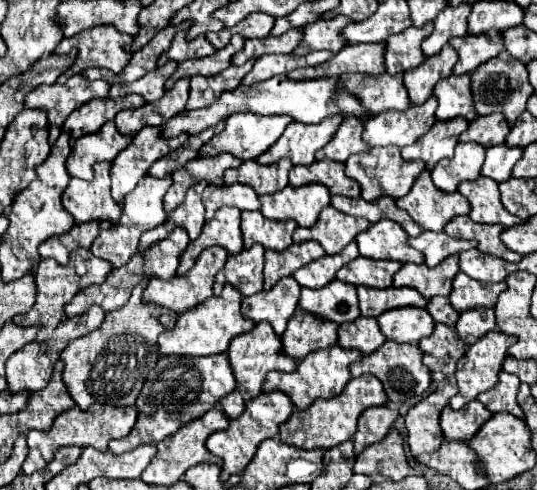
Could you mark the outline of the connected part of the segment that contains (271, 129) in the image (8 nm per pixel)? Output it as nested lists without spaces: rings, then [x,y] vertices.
[[[236,113],[226,121],[220,135],[205,144],[199,151],[200,156],[214,156],[230,153],[242,161],[256,159],[262,155],[278,137],[284,133],[292,117],[258,117],[256,113]]]

